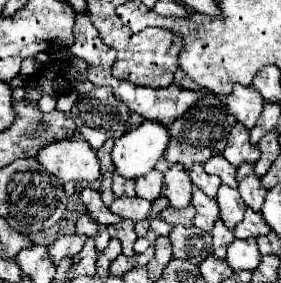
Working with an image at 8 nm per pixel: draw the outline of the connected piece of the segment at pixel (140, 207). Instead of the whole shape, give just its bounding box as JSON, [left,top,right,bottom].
[110,197,150,223]

